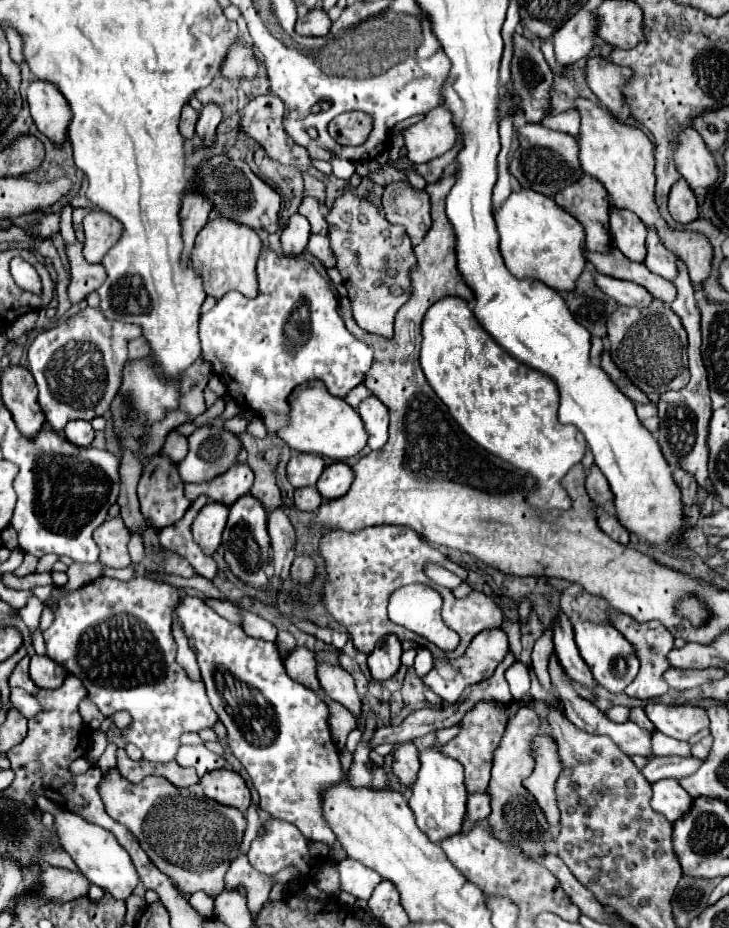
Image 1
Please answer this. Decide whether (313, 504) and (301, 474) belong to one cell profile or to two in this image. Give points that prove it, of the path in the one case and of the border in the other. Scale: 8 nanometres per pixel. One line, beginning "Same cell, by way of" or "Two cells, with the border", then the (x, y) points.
Two cells, with the border (295, 490), (306, 488), (309, 486), (315, 486)

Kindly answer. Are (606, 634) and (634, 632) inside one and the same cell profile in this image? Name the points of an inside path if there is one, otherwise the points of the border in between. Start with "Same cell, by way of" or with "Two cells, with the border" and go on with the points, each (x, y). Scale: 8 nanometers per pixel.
Two cells, with the border (609, 623), (617, 628), (633, 644), (640, 660), (638, 674), (634, 681), (626, 687), (625, 692)

